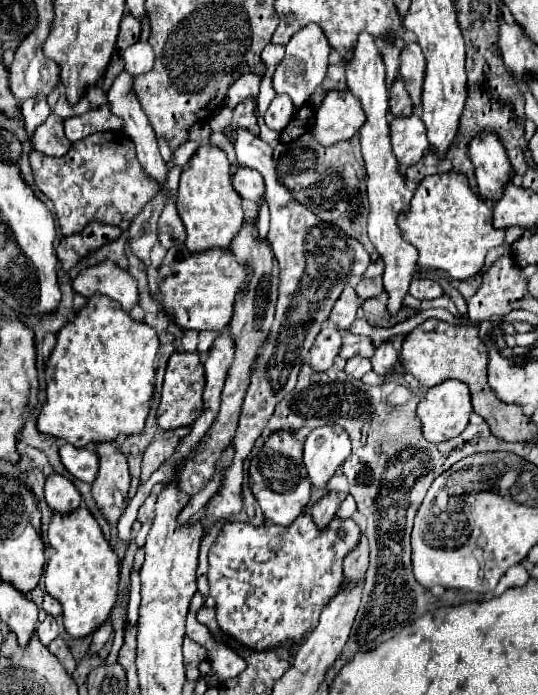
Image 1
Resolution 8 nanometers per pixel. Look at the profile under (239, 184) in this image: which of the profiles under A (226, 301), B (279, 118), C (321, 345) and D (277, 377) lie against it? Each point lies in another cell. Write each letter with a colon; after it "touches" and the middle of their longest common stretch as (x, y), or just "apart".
A: apart
B: apart
C: apart
D: touches (259, 174)

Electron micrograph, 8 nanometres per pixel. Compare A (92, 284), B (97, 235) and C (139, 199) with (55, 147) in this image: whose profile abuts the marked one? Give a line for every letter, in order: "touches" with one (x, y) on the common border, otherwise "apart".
A: apart
B: apart
C: touches (51, 155)

